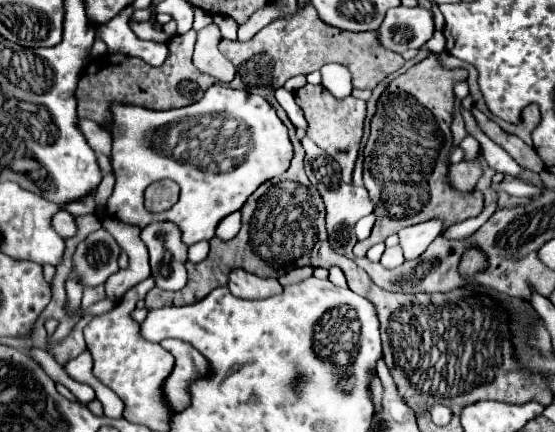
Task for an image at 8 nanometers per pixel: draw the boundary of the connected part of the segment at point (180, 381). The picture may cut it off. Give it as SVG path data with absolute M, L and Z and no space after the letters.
M163 339L161 347L167 349L175 357L175 369L169 381L165 381L165 399L169 401L169 407L173 411L177 409L183 411L187 409L187 405L191 405L189 385L195 379L209 375L209 363L193 345L185 341Z

